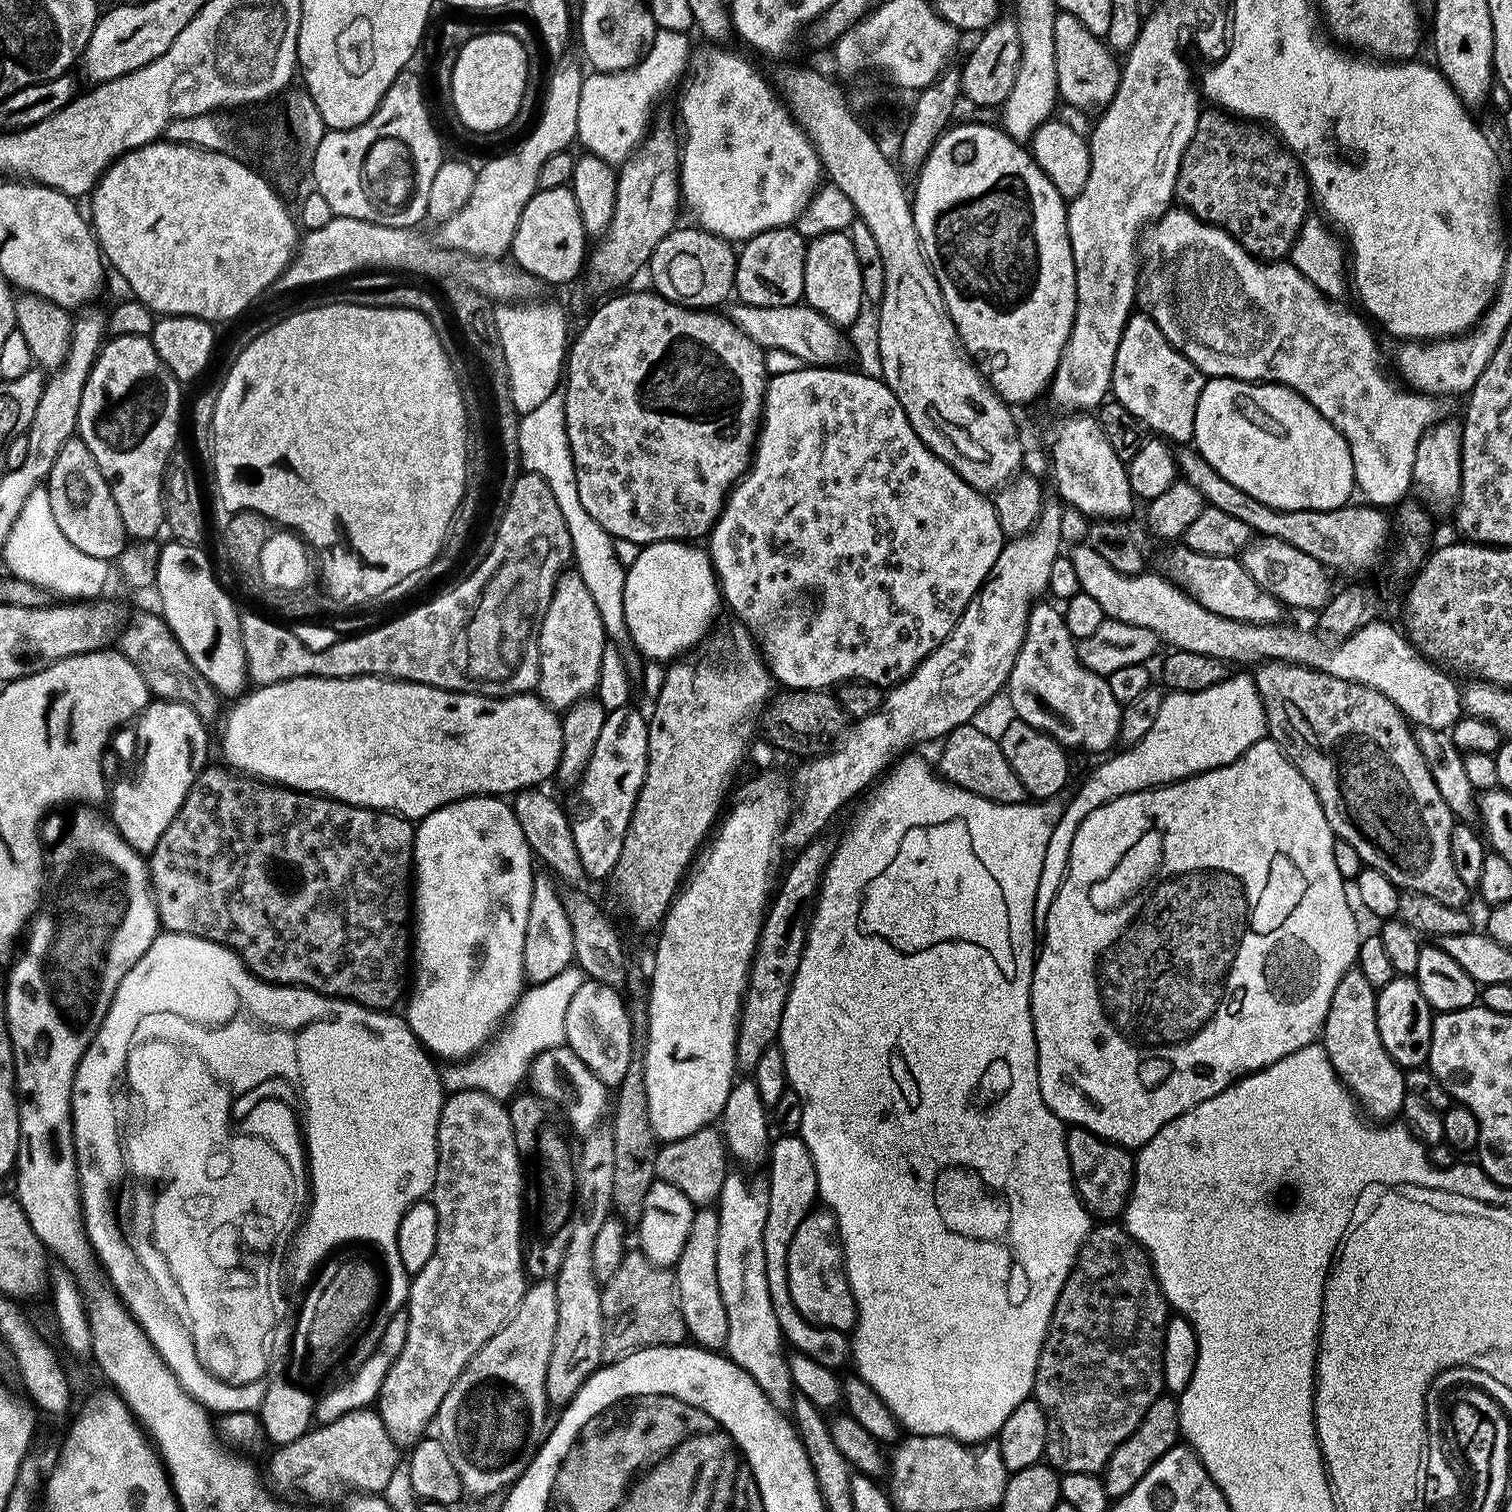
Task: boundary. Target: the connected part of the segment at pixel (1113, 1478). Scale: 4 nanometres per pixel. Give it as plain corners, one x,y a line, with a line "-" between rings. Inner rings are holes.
1162,1394
1153,1402
1150,1410
1146,1410
1134,1434
1130,1434
1130,1438
1121,1442
1118,1450
1114,1450
1114,1454
1108,1460
1108,1467
1102,1473
1108,1497
1119,1498
1127,1494
1150,1470
1150,1466
1158,1462
1158,1458
1162,1458
1169,1450
1177,1447
1180,1439
1180,1410
1177,1401
1173,1397
1171,1400
1168,1394

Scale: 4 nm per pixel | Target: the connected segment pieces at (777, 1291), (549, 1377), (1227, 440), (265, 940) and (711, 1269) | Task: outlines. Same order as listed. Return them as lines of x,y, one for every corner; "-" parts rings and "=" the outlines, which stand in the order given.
780,1134
771,1141
766,1157
768,1166
768,1209
766,1210
766,1230
762,1230
762,1254
766,1254
767,1289
770,1290
771,1305
778,1319
783,1339
793,1348
800,1345
800,1336
815,1336
816,1329
798,1314
792,1297
789,1296
789,1280
786,1274
786,1262
790,1254
790,1242
794,1242
794,1233
802,1218
811,1212
818,1200
820,1187
818,1174
814,1170
814,1158
799,1134
=
593,1279
556,1280
558,1294
558,1326
554,1326
554,1346
546,1366
546,1394
549,1405
566,1406
578,1390
601,1367
604,1349
604,1319
602,1318
601,1285
=
1225,376
1205,379
1204,389
1198,398
1198,410
1194,414
1194,434
1192,435
1192,440
1194,445
1196,444
1197,450
1200,451
1201,458
1230,487
1236,488
1235,491
1237,493
1250,494
1250,498
1258,498
1258,502
1262,502
1271,508
1277,508
1280,512
1290,512
1292,510
1318,510
1319,512
1325,512
1326,510
1345,507
1353,499
1356,475
1354,474
1354,466
1350,458
1348,443
1342,438
1340,431
1306,397
1298,394
1292,388
1287,388
1285,384
1266,384
1250,380
1235,380
=
224,766
212,767
205,767
194,786
190,786
186,802
182,802
178,814
174,814
174,822
166,826
158,838
156,849
150,854
150,883
152,895
156,897
156,913
160,916
161,929
197,936
232,949
243,960
244,967
265,984
309,988
323,996
353,1000
363,1008
395,1009
400,995
401,1000
405,995
406,977
410,972
410,885
414,880
412,851
416,841
413,821
395,812
358,808
323,794
298,792
282,784
237,774
=
712,1206
697,1207
694,1222
690,1222
690,1234
686,1246
682,1246
682,1258
674,1266
678,1298
684,1325
699,1347
720,1350
727,1342
726,1306
722,1306
722,1294
718,1290
718,1230
722,1220

